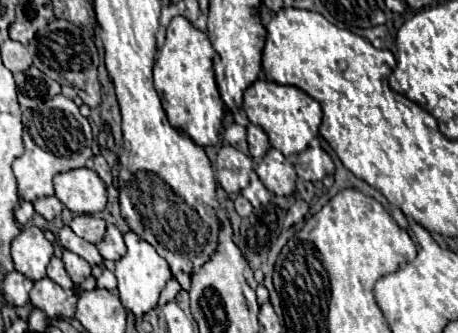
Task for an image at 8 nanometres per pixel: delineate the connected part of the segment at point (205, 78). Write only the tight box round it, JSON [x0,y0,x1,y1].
[153,16,225,146]

